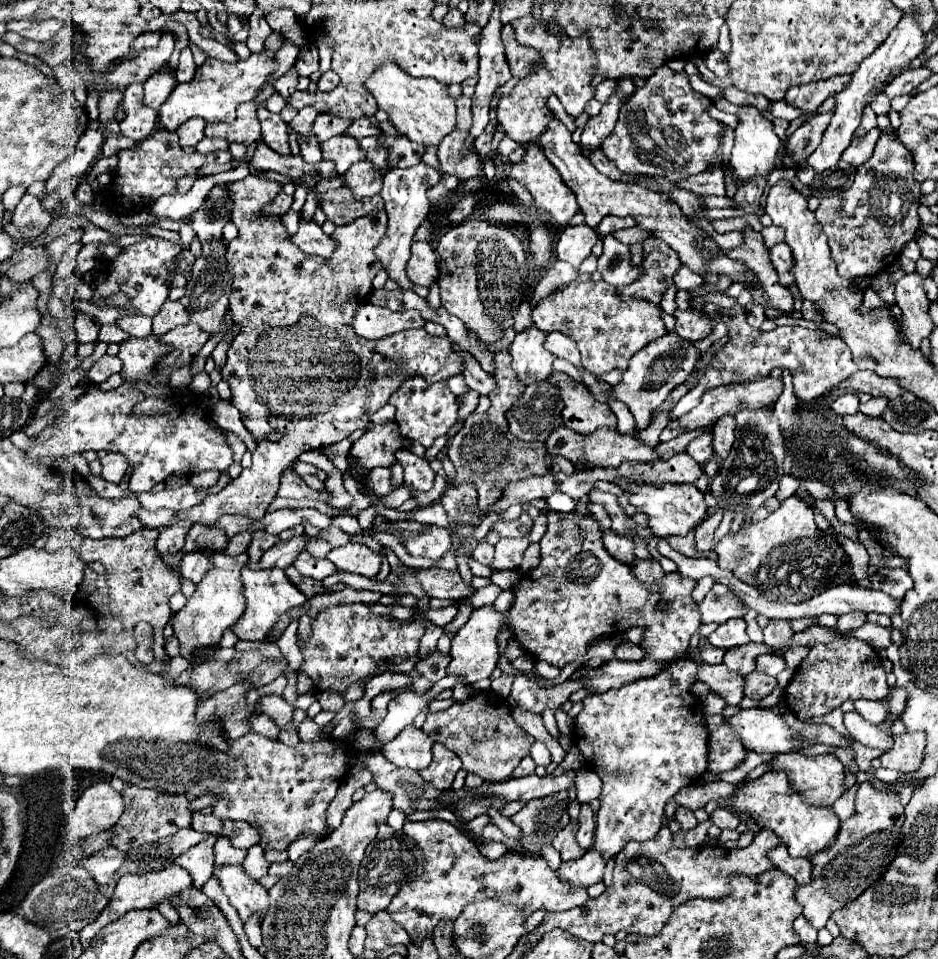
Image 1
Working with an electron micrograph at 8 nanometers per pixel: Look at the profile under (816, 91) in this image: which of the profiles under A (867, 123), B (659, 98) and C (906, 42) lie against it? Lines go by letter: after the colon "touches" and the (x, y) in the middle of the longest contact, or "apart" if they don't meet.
A: apart
B: apart
C: touches (845, 85)

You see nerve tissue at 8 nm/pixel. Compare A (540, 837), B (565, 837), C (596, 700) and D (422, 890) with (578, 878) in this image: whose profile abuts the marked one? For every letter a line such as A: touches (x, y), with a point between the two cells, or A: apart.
A: apart
B: touches (575, 859)
C: touches (599, 852)
D: touches (567, 883)

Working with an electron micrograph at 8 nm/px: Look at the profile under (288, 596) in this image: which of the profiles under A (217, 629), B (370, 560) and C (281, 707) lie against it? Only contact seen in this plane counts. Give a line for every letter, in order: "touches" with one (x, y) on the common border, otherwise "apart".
A: touches (243, 594)
B: apart
C: apart

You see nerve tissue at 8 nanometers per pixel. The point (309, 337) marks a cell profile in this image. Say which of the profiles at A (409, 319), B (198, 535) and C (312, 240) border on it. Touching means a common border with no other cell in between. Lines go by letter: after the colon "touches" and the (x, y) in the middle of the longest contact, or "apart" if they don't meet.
A: touches (375, 338)
B: touches (203, 524)
C: touches (315, 255)

